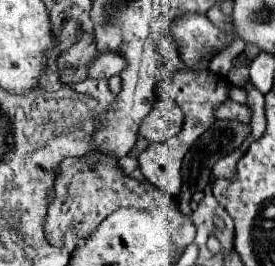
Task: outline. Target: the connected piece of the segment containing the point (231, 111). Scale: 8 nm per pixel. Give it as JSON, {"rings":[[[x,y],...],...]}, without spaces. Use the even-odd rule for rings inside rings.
{"rings":[[[232,99],[220,103],[216,109],[214,109],[214,115],[218,119],[238,119],[242,123],[250,123],[250,109],[246,105],[240,105]]]}

